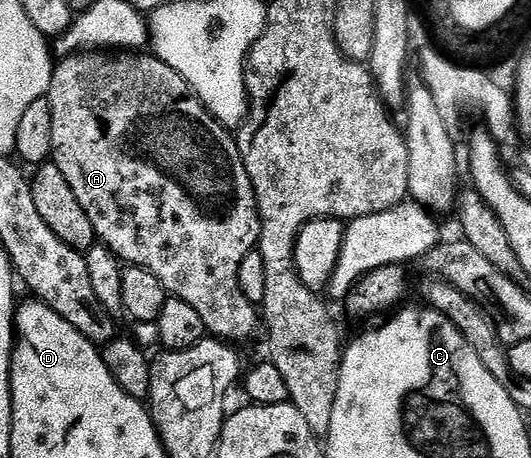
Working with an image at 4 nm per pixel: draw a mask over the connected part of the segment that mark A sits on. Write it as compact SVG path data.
M86 49L80 53L62 58L60 62L53 68L53 76L51 77L51 85L49 86L48 101L51 105L51 141L53 142L53 153L51 162L59 168L63 177L67 177L67 185L71 185L71 189L75 192L75 198L79 201L79 205L83 205L83 213L87 213L87 217L91 217L91 225L95 225L95 233L98 240L109 247L116 253L117 258L121 260L122 264L132 265L135 267L142 267L151 273L155 273L155 277L159 277L159 281L163 284L166 292L172 298L182 299L187 301L187 305L191 305L191 309L195 309L195 313L199 313L200 319L203 320L206 332L214 339L220 339L230 345L242 345L253 334L256 333L257 327L259 331L259 311L258 308L251 301L247 301L247 297L243 297L243 289L239 289L239 265L243 265L243 257L247 257L247 253L251 253L261 242L261 217L257 214L257 198L253 192L251 181L247 177L247 171L241 160L241 154L237 148L234 136L216 119L215 116L209 114L205 110L205 106L201 104L200 99L194 95L193 90L189 88L189 83L183 77L179 77L179 73L175 73L175 69L171 69L171 65L167 65L161 59L157 58L152 53L106 53L101 49Z

